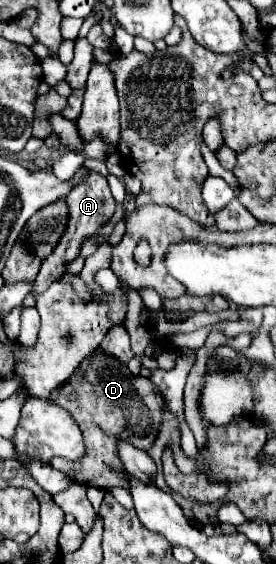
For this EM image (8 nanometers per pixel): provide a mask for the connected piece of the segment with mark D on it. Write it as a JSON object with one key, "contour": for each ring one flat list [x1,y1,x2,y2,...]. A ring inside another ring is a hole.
{"contour":[[96,349,92,355,84,357,84,363,80,363,78,369,72,373,72,381,60,387,56,403,64,407,82,429,86,453,80,461,64,461,60,457,54,457,50,465,84,487,96,487,104,491,112,487,128,489,130,481,126,477,124,467,120,465,116,441,118,439,132,441,132,445,144,451,152,447,164,417,162,415,164,399,160,397,156,385,152,385,142,375,132,375,122,361],[122,433,126,433,126,437,120,437]]}

